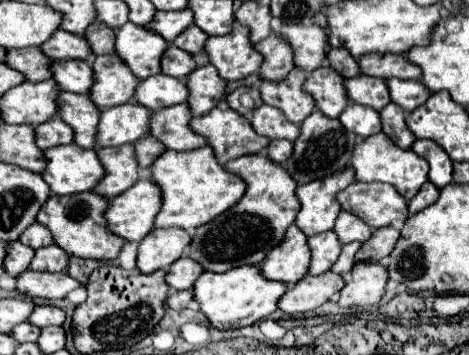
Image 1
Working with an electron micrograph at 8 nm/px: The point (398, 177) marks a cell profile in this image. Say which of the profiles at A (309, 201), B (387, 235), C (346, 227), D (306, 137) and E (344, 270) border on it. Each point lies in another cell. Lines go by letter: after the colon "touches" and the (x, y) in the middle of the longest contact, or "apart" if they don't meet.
A: touches (353, 172)
B: apart
C: apart
D: touches (352, 152)
E: apart

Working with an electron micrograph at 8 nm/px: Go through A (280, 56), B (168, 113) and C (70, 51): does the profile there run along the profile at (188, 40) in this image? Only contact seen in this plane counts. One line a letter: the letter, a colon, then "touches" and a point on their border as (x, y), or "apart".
A: apart
B: apart
C: apart

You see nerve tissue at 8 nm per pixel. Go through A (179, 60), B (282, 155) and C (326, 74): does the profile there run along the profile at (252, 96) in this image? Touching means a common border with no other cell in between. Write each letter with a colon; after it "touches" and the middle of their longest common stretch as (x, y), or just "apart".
A: apart
B: apart
C: apart

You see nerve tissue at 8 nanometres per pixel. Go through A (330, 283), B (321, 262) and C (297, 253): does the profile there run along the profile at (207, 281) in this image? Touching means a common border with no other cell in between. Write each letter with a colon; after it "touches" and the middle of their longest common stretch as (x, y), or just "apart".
A: touches (280, 297)
B: apart
C: touches (268, 277)

